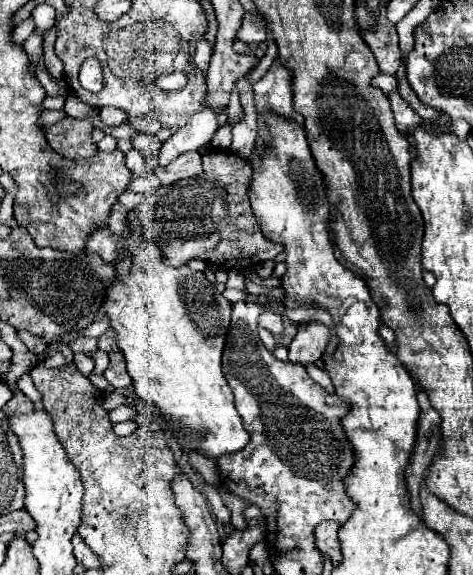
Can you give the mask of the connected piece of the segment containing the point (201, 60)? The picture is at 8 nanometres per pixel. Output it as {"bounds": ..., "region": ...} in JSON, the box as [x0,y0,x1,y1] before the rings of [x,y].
{"bounds":[194,39,210,73],"region":[[[206,39],[198,41],[198,49],[196,49],[196,57],[194,57],[198,69],[202,69],[204,73],[208,71],[208,61],[210,61],[210,45],[206,43]]]}

